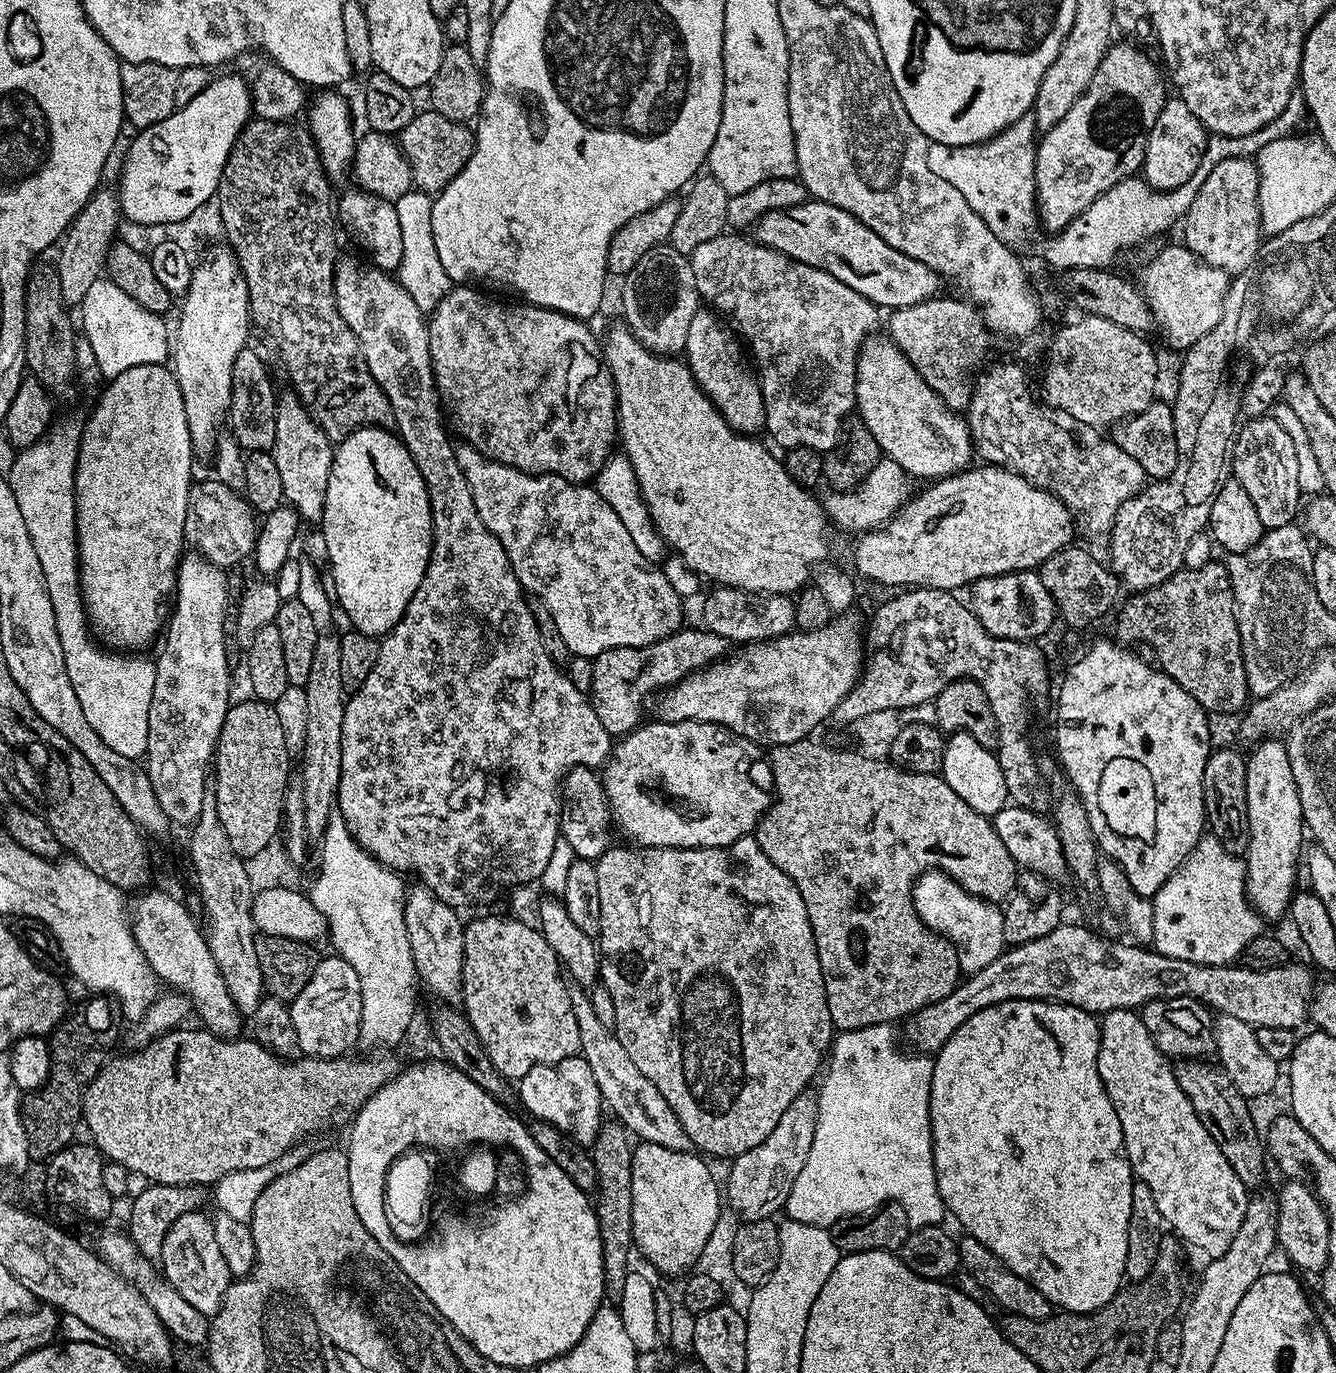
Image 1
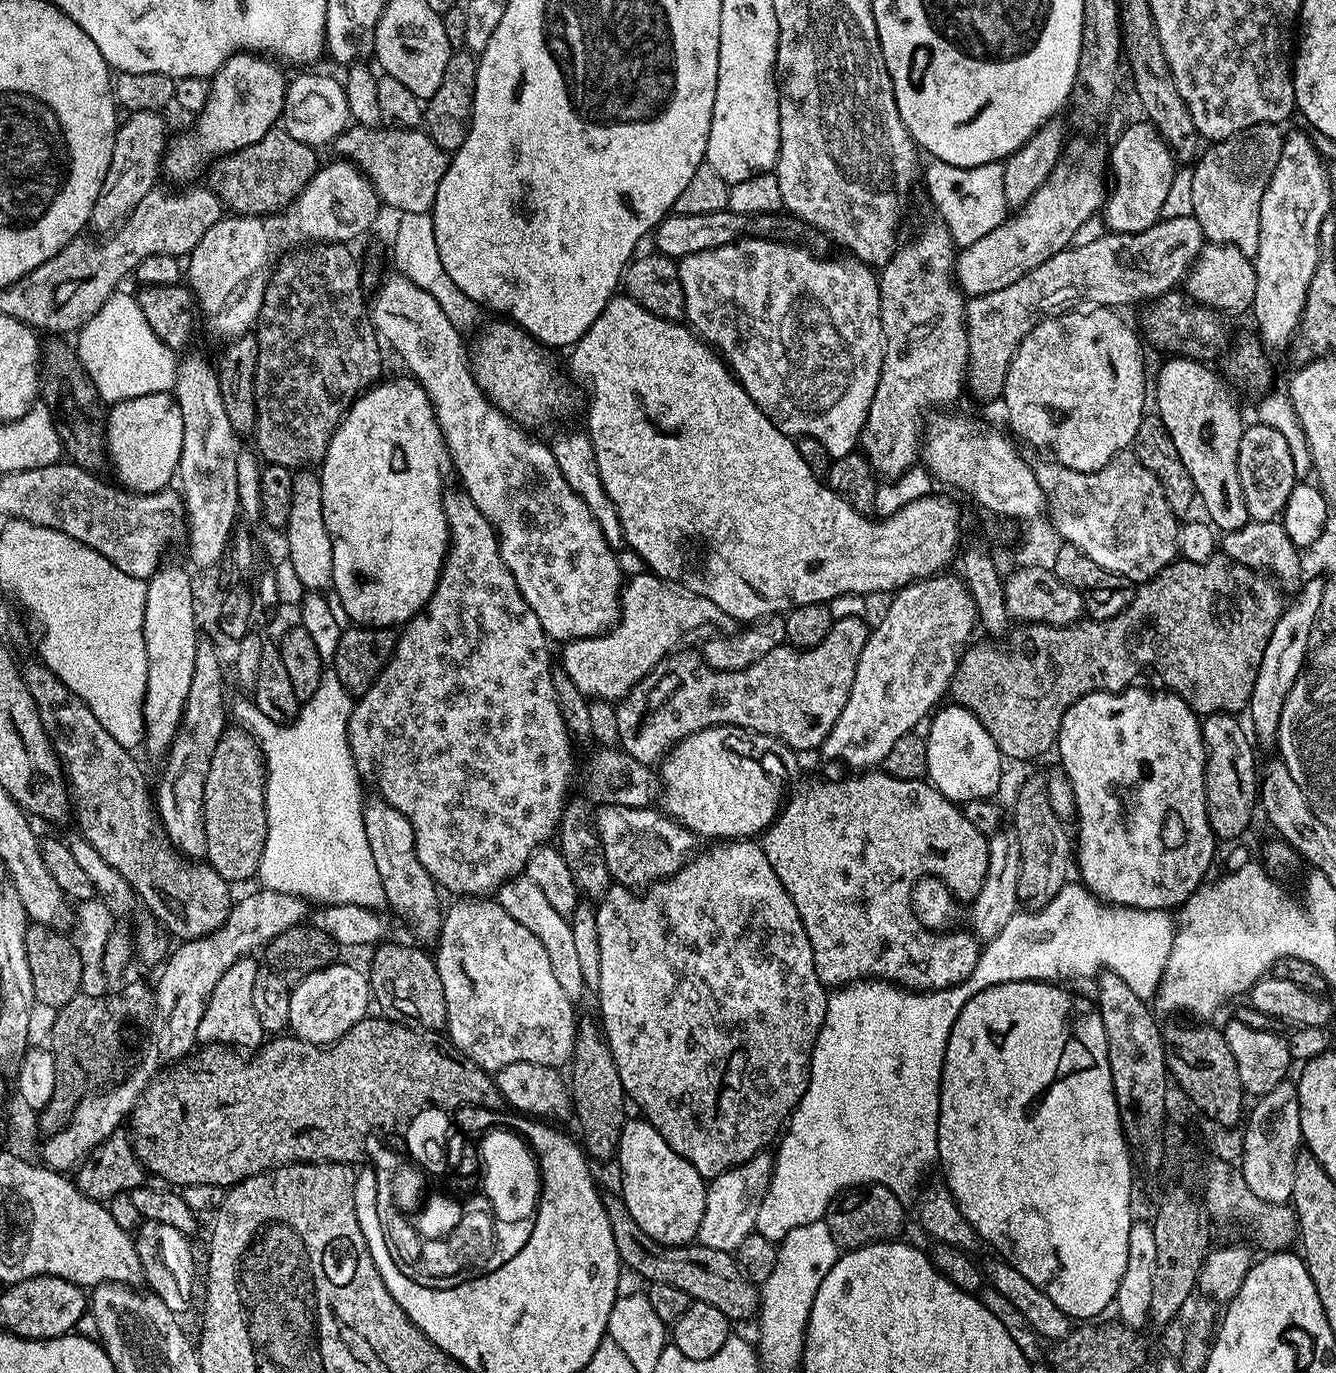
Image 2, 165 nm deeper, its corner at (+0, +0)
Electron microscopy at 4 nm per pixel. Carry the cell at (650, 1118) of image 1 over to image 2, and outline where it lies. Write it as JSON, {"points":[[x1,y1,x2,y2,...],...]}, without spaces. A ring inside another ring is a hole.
{"points":[[521,874,514,880,508,880,495,893,494,899,514,918,514,922,522,922,538,942,546,950,546,955,550,958,550,966,554,969,554,978,558,978,558,986,569,990,584,988,582,980,581,965,578,963,578,953,574,946,574,936,571,933,572,926,569,917,558,914,550,901,546,899,546,894,538,887,538,882,534,882,527,874]]}

